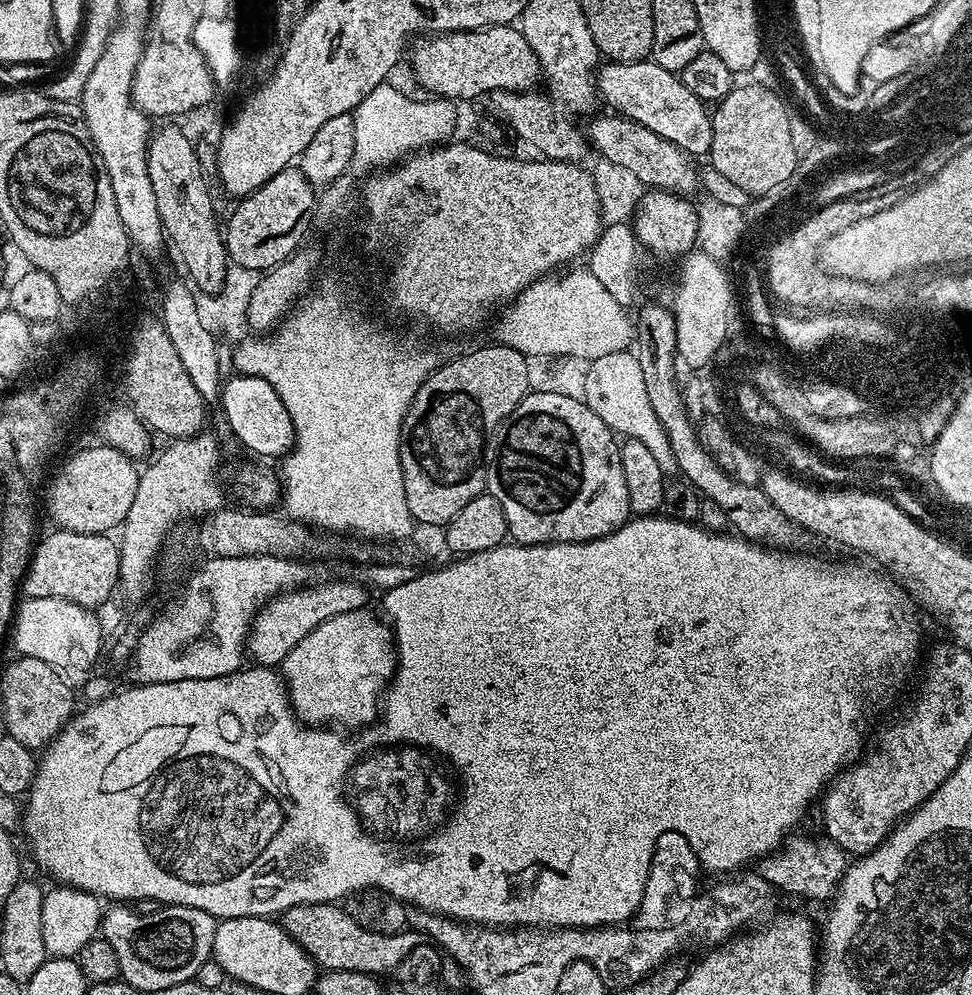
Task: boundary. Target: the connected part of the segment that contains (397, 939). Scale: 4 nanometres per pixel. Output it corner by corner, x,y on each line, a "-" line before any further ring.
332,902
295,904
293,908
287,908
282,914
282,927
324,970
341,968
351,972
381,974
380,972
390,971
389,973
391,973
393,970
399,969
403,965
400,963
404,959
407,961
417,947
417,945
415,946
416,936
411,930
395,934
373,932
371,928
365,928
363,924
357,922
351,911
344,909
343,912
340,906

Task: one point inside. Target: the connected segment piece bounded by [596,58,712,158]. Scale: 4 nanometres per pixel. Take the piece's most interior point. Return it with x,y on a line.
642,91

